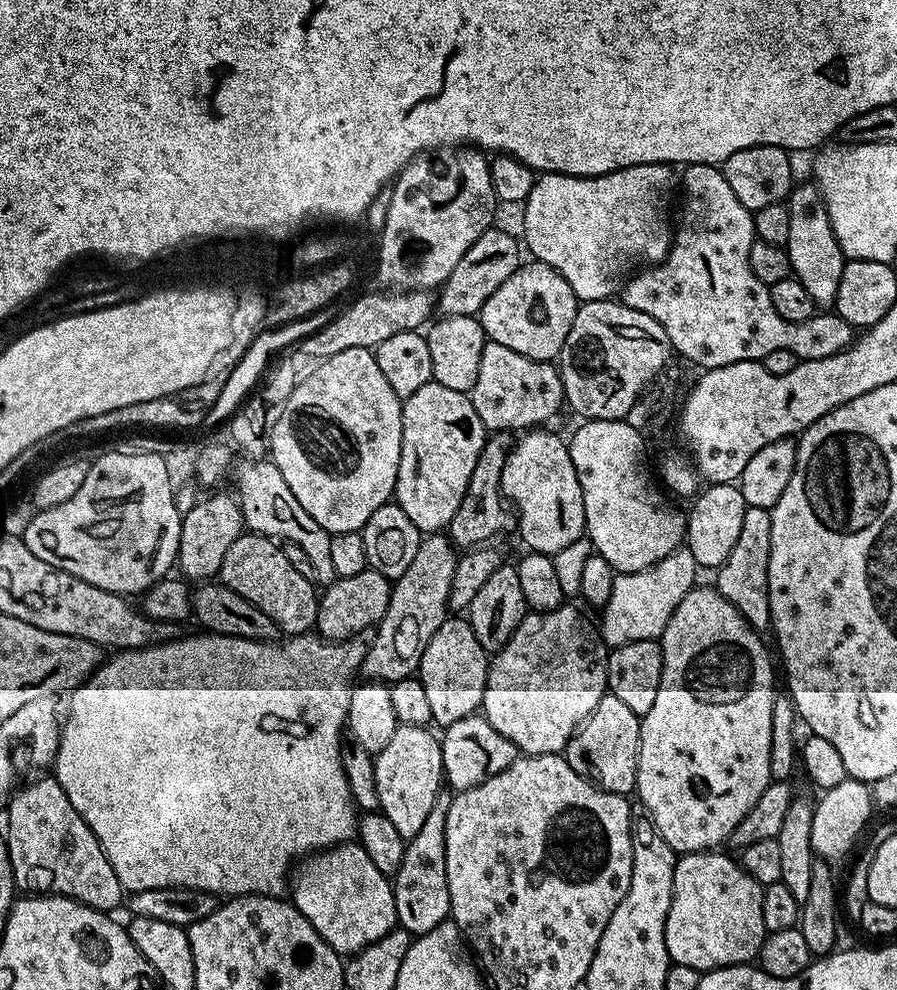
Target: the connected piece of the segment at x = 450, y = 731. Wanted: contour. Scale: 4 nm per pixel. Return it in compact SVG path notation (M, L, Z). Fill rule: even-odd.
M473 714L447 725L439 737L442 750L444 779L449 789L465 792L474 786L482 786L486 778L502 774L518 758L518 750L510 738L502 738L483 714Z

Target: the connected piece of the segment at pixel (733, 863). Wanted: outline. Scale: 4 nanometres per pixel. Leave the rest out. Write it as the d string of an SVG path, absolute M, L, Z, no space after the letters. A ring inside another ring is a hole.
M720 850L685 852L674 866L674 890L670 910L666 914L666 950L672 964L695 968L703 974L714 968L755 961L765 938L762 922L762 898L765 885L760 884L741 866L739 859L723 856Z

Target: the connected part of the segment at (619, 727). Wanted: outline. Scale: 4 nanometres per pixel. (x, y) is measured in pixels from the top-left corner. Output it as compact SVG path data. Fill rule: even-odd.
M605 694L602 702L576 730L566 749L572 769L602 790L628 796L636 786L636 767L640 753L640 717L629 710L617 696Z

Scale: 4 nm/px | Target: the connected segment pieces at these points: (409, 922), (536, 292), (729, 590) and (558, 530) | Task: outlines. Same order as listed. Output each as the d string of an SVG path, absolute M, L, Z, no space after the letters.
M442 790L426 816L425 825L405 845L402 866L393 877L395 912L399 927L409 935L429 933L451 915L449 883L446 882L446 817L453 793Z
M539 262L531 263L521 263L516 272L510 274L510 278L506 278L498 290L494 290L494 294L486 298L478 319L488 340L510 346L510 350L529 356L532 360L552 362L559 357L566 334L570 334L578 301L574 290L570 290L560 272Z
M749 508L746 518L742 518L742 530L730 558L715 573L714 587L735 606L746 618L751 628L764 630L771 625L770 594L768 593L768 571L770 570L770 530L772 513L766 508Z
M548 430L525 431L521 435L524 437L513 443L502 466L500 490L503 499L510 504L512 500L517 514L520 515L520 536L524 539L525 549L555 557L557 552L566 550L566 546L570 546L585 535L584 495L578 482L576 467L568 453L568 444L560 441L554 433L544 431Z

